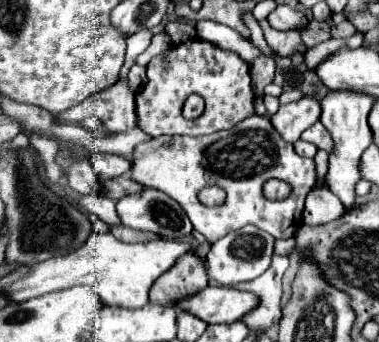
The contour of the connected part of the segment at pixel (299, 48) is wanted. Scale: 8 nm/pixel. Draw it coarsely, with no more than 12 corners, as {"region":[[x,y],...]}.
{"region":[[261,22],[267,44],[279,56],[305,54],[297,32],[277,32]]}

